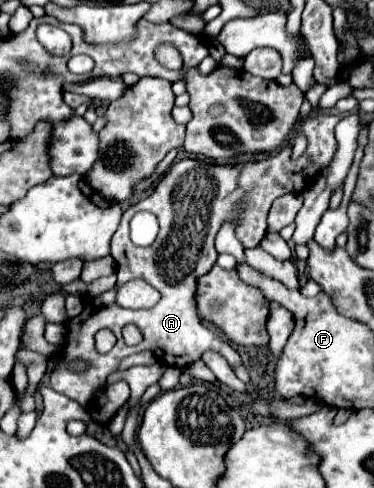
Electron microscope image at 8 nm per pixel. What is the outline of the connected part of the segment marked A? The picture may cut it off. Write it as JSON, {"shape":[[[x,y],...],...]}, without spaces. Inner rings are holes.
{"shape":[[[331,113],[305,117],[297,125],[295,135],[301,133],[307,135],[309,147],[297,161],[291,159],[291,147],[285,147],[259,163],[247,163],[247,165],[233,165],[233,167],[209,165],[195,159],[183,159],[179,163],[173,163],[173,167],[169,169],[169,173],[165,173],[165,177],[155,187],[155,191],[147,199],[139,201],[137,205],[129,207],[123,213],[121,227],[113,235],[113,257],[117,261],[117,285],[111,291],[99,295],[97,299],[99,305],[95,305],[93,315],[87,317],[83,323],[79,323],[77,331],[67,331],[67,343],[63,349],[65,355],[61,355],[61,363],[57,365],[57,371],[51,375],[51,389],[67,395],[69,399],[81,405],[87,405],[93,393],[107,381],[107,377],[113,371],[119,369],[119,363],[127,355],[145,349],[153,351],[159,363],[179,367],[179,369],[185,369],[187,365],[199,361],[201,355],[209,349],[221,353],[231,367],[241,365],[243,361],[239,353],[231,347],[231,343],[225,341],[213,325],[203,325],[203,319],[199,317],[197,303],[195,303],[197,277],[205,275],[215,265],[215,245],[213,245],[215,233],[219,231],[221,223],[225,223],[227,219],[237,219],[237,229],[241,229],[243,247],[249,249],[261,243],[261,239],[265,237],[265,229],[267,229],[265,219],[271,203],[279,195],[303,191],[305,183],[309,185],[311,179],[323,167],[329,165],[329,159],[333,159],[333,151],[337,149],[333,131],[339,121],[341,115],[331,115]],[[141,209],[155,213],[161,225],[161,233],[151,247],[135,247],[127,235],[131,217]],[[133,277],[145,279],[161,293],[161,301],[153,309],[133,311],[133,309],[123,309],[115,303],[117,289],[123,283],[131,281]],[[127,323],[135,323],[143,331],[143,341],[137,347],[127,347],[121,341],[121,329]],[[103,327],[111,329],[117,337],[117,345],[109,353],[97,353],[95,345],[91,345],[95,333]],[[73,359],[91,361],[91,367],[83,373],[77,373],[69,367]]]}

